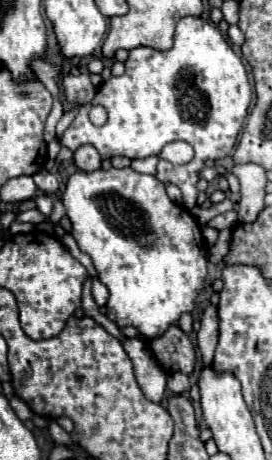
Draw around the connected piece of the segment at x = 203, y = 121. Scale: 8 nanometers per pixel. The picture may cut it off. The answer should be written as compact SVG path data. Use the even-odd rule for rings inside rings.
M183 17L175 29L175 45L169 51L155 51L149 47L129 51L125 73L105 81L93 101L79 107L77 117L63 137L49 143L49 157L57 157L59 145L77 151L81 145L89 143L95 145L103 159L115 155L141 159L159 155L171 141L187 141L195 149L193 161L173 165L161 159L157 179L165 185L175 183L183 191L185 207L193 209L197 205L195 185L199 181L199 171L205 167L205 159L221 159L237 143L251 101L249 89L243 61L235 55L221 31L201 17ZM93 105L103 105L109 113L103 127L89 121L89 109Z

